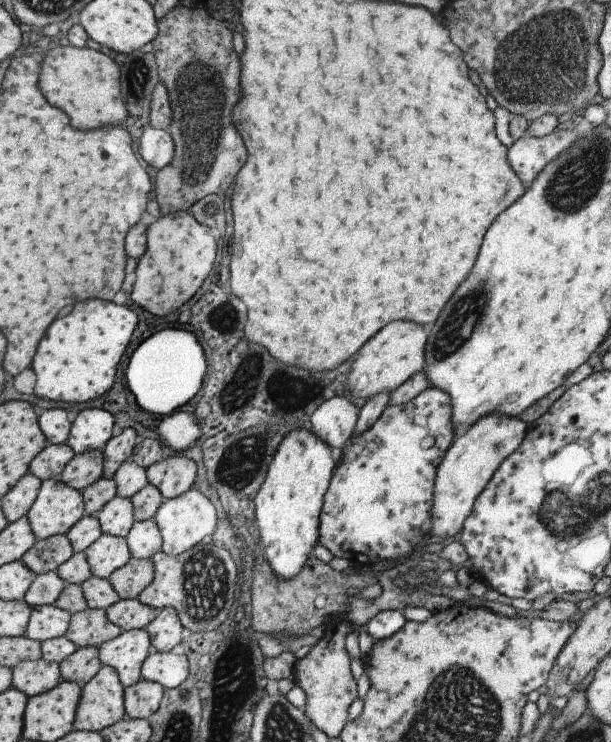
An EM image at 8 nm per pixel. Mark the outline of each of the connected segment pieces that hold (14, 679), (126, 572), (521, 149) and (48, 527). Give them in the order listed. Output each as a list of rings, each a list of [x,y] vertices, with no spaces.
[[[42,658],[18,662],[10,669],[10,686],[26,697],[47,692],[60,681],[58,664]]]
[[[130,559],[106,579],[121,600],[136,599],[139,593],[151,582],[154,566],[151,559]]]
[[[555,129],[548,135],[532,137],[525,132],[506,148],[507,164],[523,184],[529,184],[549,160],[578,141],[580,134],[575,130]]]
[[[60,478],[41,481],[35,500],[25,513],[31,532],[36,540],[66,533],[71,528],[71,525],[75,524],[84,515],[81,492],[68,487]]]

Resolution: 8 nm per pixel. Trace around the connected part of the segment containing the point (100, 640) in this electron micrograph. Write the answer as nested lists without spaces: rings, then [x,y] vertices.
[[[87,607],[71,615],[64,637],[76,647],[98,647],[121,631],[106,617],[103,609]]]

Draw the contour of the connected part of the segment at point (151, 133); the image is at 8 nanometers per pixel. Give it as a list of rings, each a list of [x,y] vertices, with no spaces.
[[[145,128],[137,144],[137,152],[145,164],[162,169],[174,155],[174,144],[167,130]]]

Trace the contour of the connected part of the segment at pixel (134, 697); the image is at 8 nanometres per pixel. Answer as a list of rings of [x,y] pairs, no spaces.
[[[140,679],[122,692],[126,718],[146,719],[153,714],[162,701],[164,688],[156,682]]]

